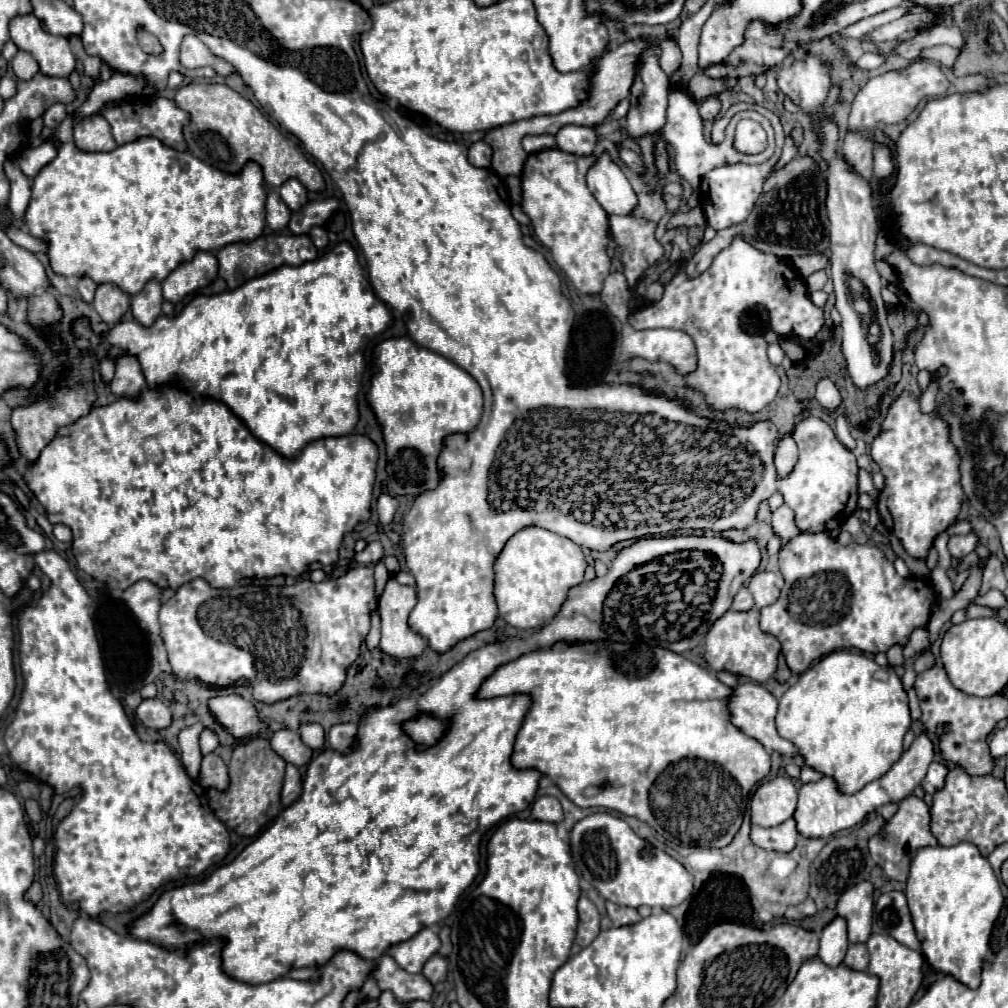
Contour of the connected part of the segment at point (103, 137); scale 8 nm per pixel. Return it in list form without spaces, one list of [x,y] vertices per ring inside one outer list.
[[[93,114],[89,118],[83,118],[73,128],[75,144],[85,152],[107,152],[115,150],[115,138],[111,134],[111,126],[101,114]]]

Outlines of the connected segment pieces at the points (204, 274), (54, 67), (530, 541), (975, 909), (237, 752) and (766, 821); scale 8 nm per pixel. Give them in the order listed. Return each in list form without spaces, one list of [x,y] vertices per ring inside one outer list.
[[[197,252],[195,258],[187,264],[175,268],[163,282],[165,300],[179,302],[187,294],[209,286],[217,278],[217,256],[213,252]]]
[[[33,14],[11,20],[9,32],[17,48],[29,52],[37,60],[45,76],[69,76],[75,70],[77,58],[71,52],[69,40],[43,30]]]
[[[537,526],[519,530],[509,538],[495,562],[495,598],[499,616],[519,630],[535,630],[537,626],[551,622],[567,600],[569,590],[585,580],[585,568],[585,554],[573,540]]]
[[[971,842],[951,848],[921,848],[911,862],[905,896],[927,962],[937,972],[951,974],[967,988],[977,988],[993,924],[1005,903],[991,864]]]
[[[251,738],[247,744],[233,750],[229,762],[231,786],[227,792],[209,790],[211,810],[223,820],[229,830],[235,830],[243,836],[255,836],[265,824],[269,824],[281,810],[279,794],[285,778],[285,760],[277,756],[269,744],[269,738]]]
[[[775,776],[753,792],[751,796],[751,822],[759,826],[777,826],[791,818],[797,804],[797,788],[791,778]]]

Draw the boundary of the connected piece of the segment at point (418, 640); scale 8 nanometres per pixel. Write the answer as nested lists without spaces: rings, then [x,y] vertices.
[[[391,576],[385,584],[385,590],[379,598],[379,616],[381,616],[381,644],[379,648],[397,658],[419,656],[427,642],[421,634],[409,628],[407,620],[411,610],[417,604],[417,590],[403,586]]]

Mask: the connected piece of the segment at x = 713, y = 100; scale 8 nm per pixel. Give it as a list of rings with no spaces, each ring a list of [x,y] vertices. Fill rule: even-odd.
[[[707,96],[701,100],[701,106],[699,106],[699,114],[703,120],[711,120],[711,114],[717,114],[717,106],[721,106],[721,100],[719,96]]]

